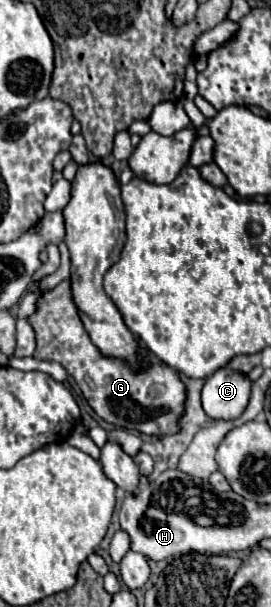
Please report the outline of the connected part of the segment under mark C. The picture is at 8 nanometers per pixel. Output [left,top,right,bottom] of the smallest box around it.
[202,367,250,419]

